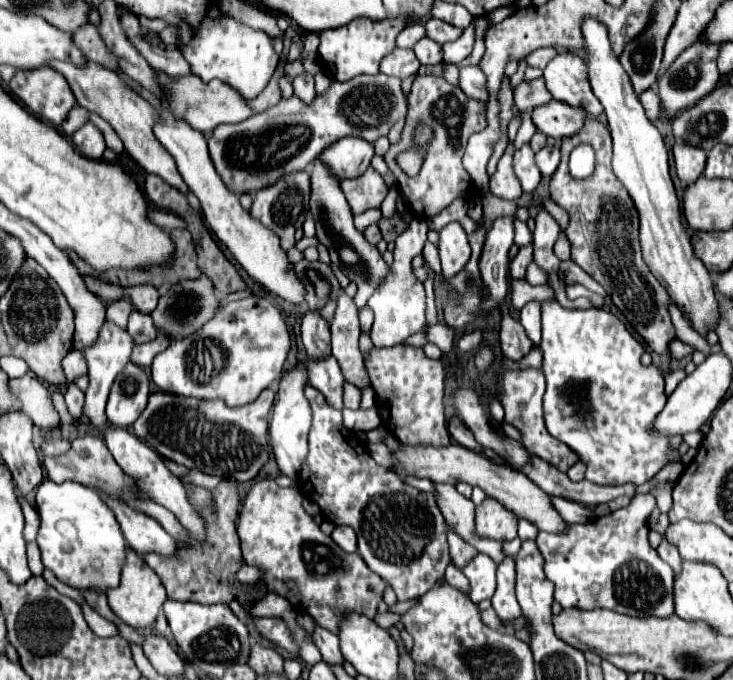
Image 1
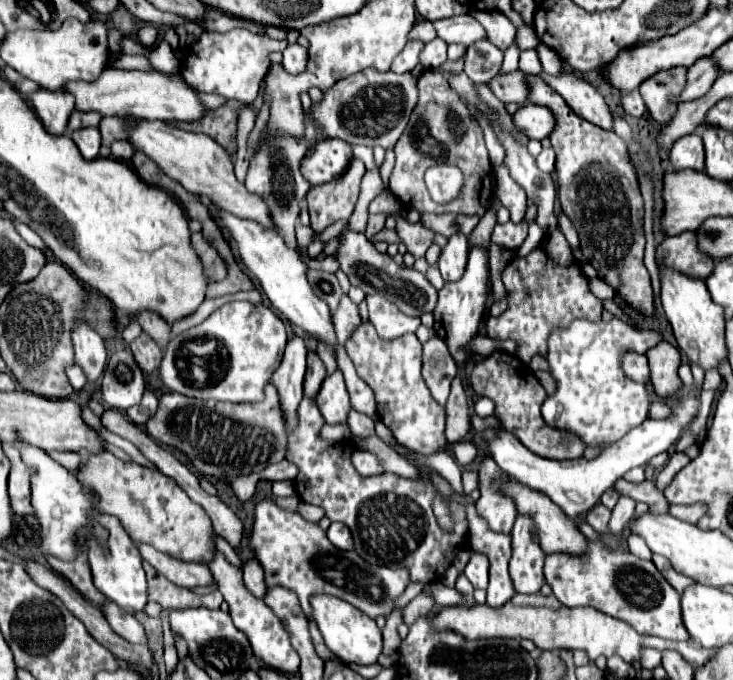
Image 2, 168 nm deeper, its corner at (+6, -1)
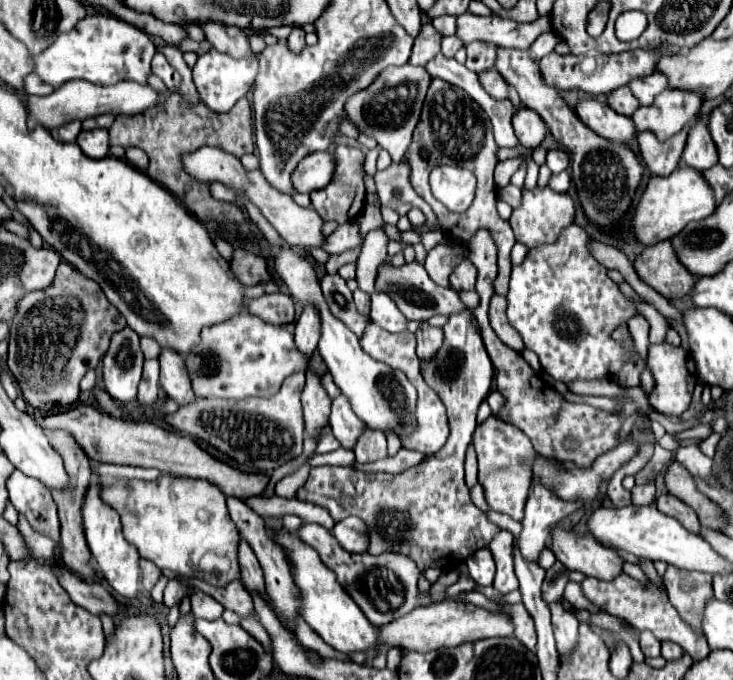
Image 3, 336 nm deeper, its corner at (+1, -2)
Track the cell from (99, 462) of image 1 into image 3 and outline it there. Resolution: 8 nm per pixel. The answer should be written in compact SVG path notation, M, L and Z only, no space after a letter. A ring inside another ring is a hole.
M165 473L155 481L113 479L101 485L101 499L119 513L125 539L137 547L143 559L183 577L199 577L211 585L239 579L239 531L229 519L225 495L217 485Z

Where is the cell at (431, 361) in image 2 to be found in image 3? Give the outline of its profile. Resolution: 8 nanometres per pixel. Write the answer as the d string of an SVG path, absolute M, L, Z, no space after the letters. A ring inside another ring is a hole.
M423 323L423 327L415 335L417 335L417 357L421 361L431 361L433 357L437 357L445 339L443 329Z

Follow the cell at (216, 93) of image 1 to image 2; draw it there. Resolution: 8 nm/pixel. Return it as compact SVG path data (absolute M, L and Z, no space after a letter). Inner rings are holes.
M106 68L94 82L68 82L64 86L76 98L78 112L98 112L102 116L120 116L134 114L134 118L148 120L182 120L194 122L200 120L206 108L198 102L196 90L188 86L180 76L168 76L162 72L140 72L140 70L118 70Z

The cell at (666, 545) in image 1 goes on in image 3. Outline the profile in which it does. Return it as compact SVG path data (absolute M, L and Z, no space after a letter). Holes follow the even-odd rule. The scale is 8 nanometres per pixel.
M669 565L663 575L663 583L679 615L683 615L683 619L687 619L687 623L699 631L703 607L713 595L713 577L699 571L679 571L677 567Z

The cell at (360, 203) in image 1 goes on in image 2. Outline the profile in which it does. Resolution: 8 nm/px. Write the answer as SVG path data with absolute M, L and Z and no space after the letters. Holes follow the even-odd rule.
M358 158L350 160L350 166L344 174L332 182L322 186L314 186L308 190L308 210L310 210L310 224L320 234L326 226L334 224L336 220L348 220L360 192L360 180L366 168Z

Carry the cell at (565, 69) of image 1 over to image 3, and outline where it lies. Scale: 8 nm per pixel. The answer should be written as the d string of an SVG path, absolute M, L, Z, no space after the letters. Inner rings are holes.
M581 99L575 105L575 113L587 127L611 141L625 143L635 133L635 125L629 117L615 113L607 103L601 103L597 99Z

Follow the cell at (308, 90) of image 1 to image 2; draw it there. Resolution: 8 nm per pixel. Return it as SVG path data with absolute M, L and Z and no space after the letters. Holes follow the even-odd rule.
M288 44L288 48L282 52L284 60L282 66L290 72L290 74L300 74L306 68L306 60L308 60L308 50L304 46L296 44Z

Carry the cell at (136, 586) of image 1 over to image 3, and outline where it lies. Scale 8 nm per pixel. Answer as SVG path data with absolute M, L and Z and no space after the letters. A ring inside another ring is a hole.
M91 485L87 493L87 503L83 505L83 529L85 539L91 549L91 555L97 561L97 567L101 575L107 579L107 583L123 597L133 599L139 595L141 589L141 567L139 567L139 551L129 545L123 537L123 527L119 521L117 511L111 511L111 507L103 505L99 499L99 485Z

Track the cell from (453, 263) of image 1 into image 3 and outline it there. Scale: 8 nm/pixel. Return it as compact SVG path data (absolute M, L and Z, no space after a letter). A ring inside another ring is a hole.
M465 257L465 259L461 259L461 263L455 267L455 271L451 273L449 283L451 283L451 287L457 289L457 291L461 291L461 289L469 291L469 289L475 289L475 277L477 277L475 265Z

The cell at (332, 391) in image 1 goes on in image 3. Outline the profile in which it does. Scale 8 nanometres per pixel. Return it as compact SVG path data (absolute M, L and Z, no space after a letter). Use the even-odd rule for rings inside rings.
M339 395L331 403L331 415L329 425L333 429L333 435L345 449L353 449L359 435L363 433L365 423L355 415L349 399L345 395Z

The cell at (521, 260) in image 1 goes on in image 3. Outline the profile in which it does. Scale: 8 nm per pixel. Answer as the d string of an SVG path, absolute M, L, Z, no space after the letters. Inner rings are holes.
M549 187L545 189L533 189L533 191L525 191L523 189L523 203L519 209L513 211L509 223L513 227L515 239L519 243L523 243L527 249L543 245L543 243L553 243L559 235L559 231L567 225L573 223L575 217L575 207L569 195L559 195L553 193Z

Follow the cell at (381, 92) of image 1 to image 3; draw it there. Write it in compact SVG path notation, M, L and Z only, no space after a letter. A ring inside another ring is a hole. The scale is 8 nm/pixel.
M409 63L401 67L387 67L367 89L361 89L347 99L347 119L359 129L359 133L373 137L385 151L389 151L393 163L401 163L411 143L411 133L419 121L429 83L431 75L427 75L425 67L411 67Z

